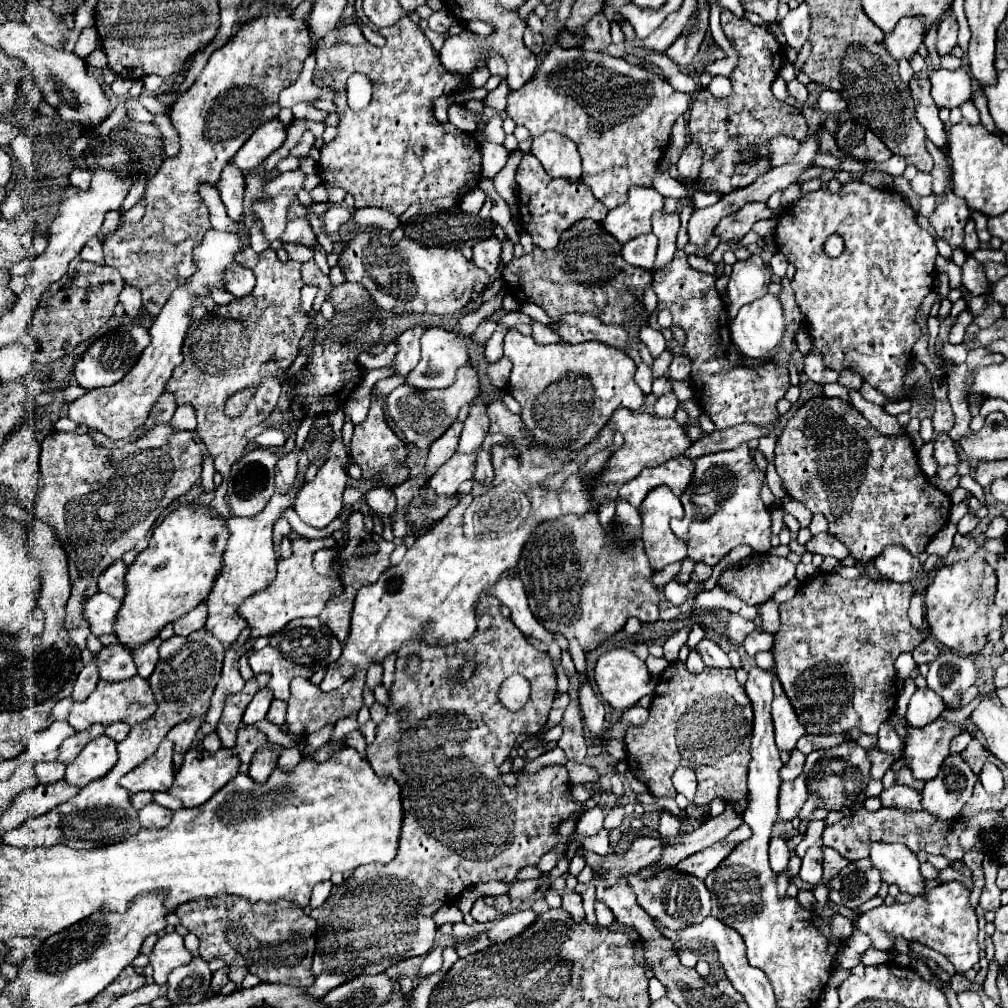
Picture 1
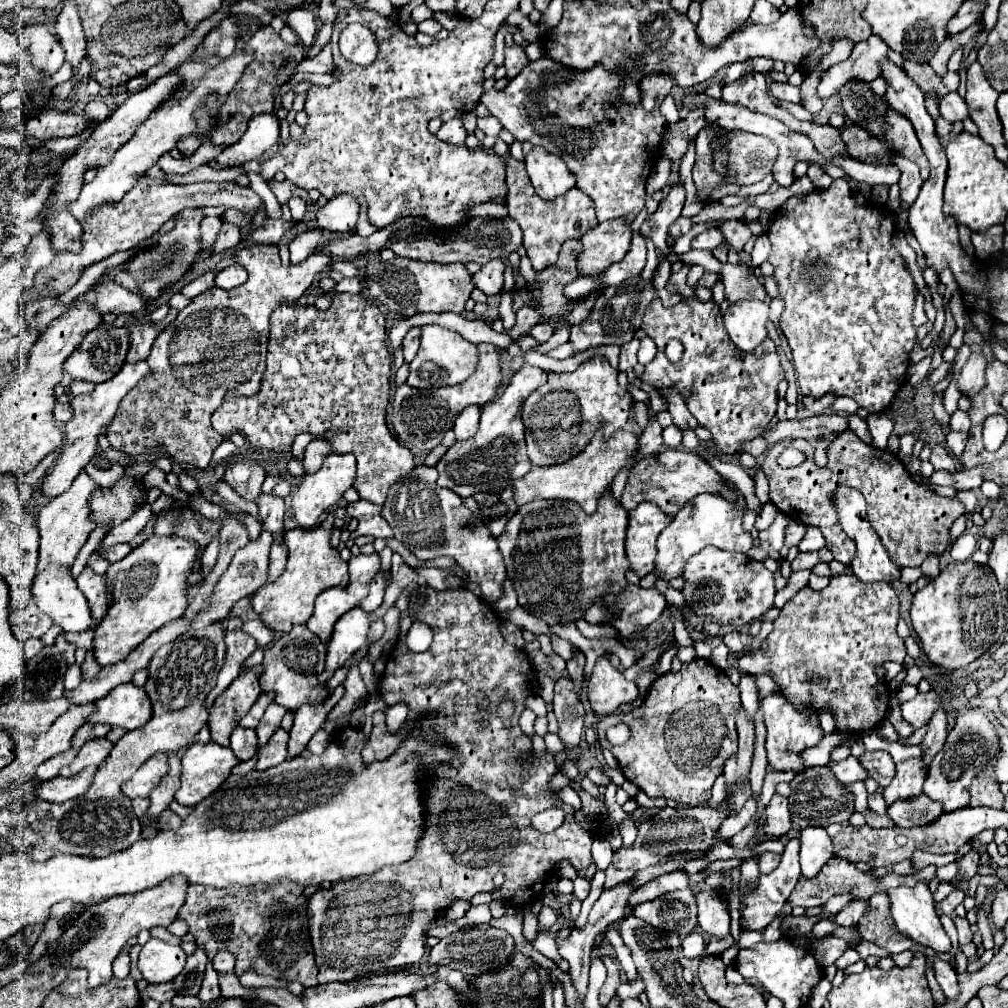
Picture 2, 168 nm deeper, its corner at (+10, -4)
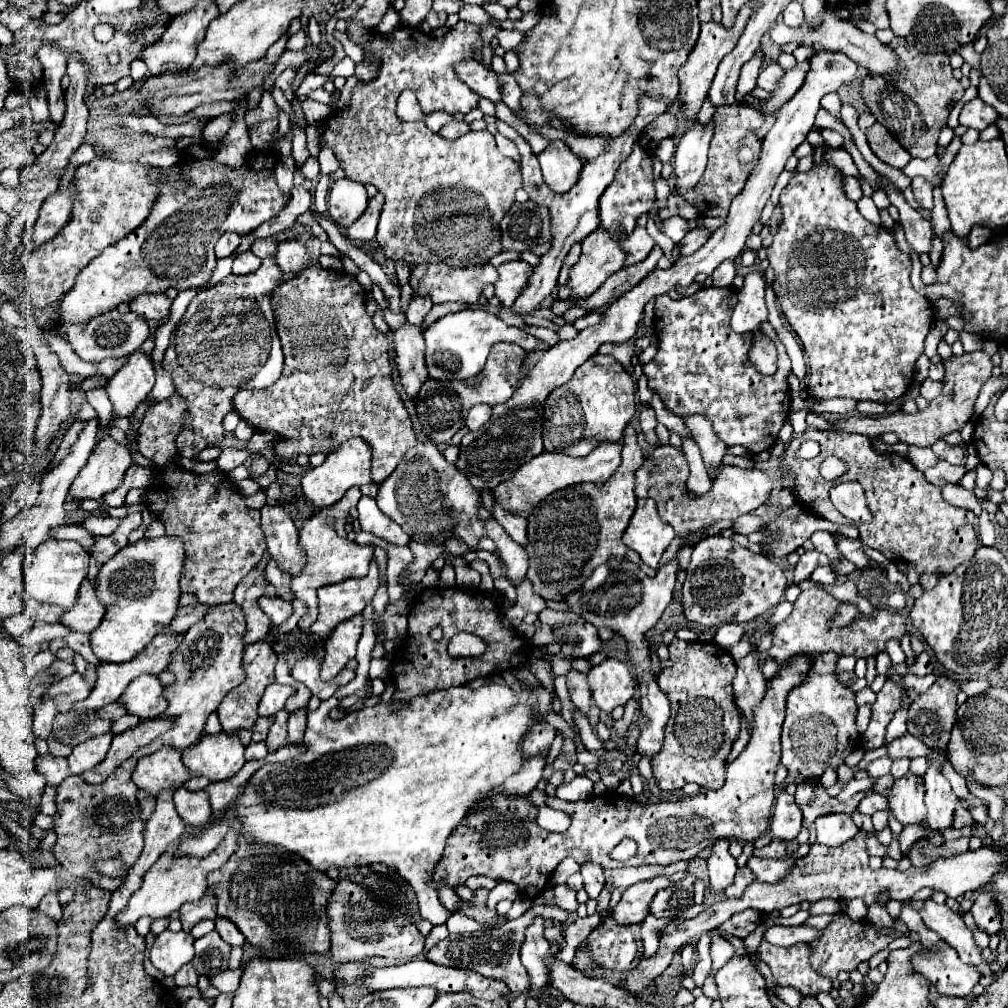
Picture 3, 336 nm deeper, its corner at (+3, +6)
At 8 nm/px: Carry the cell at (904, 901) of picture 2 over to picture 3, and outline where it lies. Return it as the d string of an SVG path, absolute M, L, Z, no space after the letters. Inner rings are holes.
M925 899L925 907L919 913L929 929L933 929L941 939L945 939L953 949L957 949L963 963L969 963L975 969L979 969L979 985L989 987L995 979L995 971L981 957L981 947L977 947L973 931L963 923L961 915L951 911L945 903L937 905L931 899Z

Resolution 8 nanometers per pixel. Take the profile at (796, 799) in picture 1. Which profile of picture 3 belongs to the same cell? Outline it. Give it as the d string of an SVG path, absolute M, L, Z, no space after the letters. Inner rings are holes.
M781 791L775 801L773 817L771 817L771 831L781 841L791 841L801 831L801 809L797 807L793 795Z

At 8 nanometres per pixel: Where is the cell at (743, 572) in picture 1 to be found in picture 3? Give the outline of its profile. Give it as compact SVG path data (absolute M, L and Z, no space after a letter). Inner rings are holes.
M713 535L693 547L687 579L681 591L683 615L687 621L703 627L745 623L775 607L783 599L785 587L785 573L775 561L741 547L733 539Z

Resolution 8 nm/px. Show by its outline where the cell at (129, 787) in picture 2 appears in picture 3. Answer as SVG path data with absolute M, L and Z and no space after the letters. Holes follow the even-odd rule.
M163 747L157 753L139 759L133 771L133 783L153 797L161 789L181 787L189 777L193 777L193 773L189 773L181 761L181 753L173 747Z

